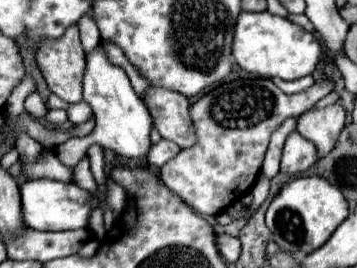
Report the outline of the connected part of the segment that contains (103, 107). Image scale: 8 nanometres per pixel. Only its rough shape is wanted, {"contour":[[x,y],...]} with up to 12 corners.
{"contour":[[102,46],[86,56],[96,128],[56,146],[76,166],[90,144],[126,160],[150,150],[152,116]]}

